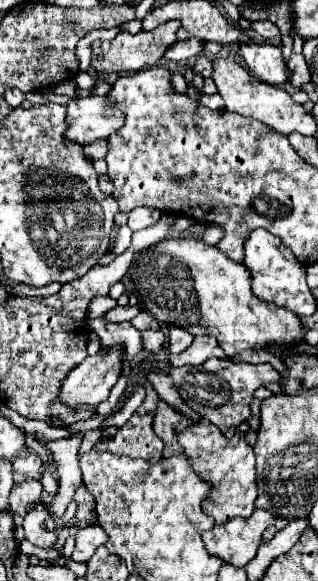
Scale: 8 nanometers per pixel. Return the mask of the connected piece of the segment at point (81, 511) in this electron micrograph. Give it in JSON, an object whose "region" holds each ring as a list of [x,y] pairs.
{"region":[[[79,485],[79,489],[77,489],[77,513],[75,513],[75,517],[77,517],[77,521],[89,521],[89,525],[97,523],[93,495],[83,485]]]}

